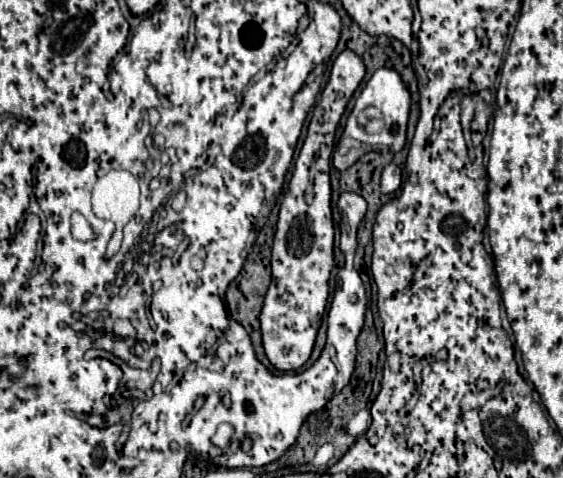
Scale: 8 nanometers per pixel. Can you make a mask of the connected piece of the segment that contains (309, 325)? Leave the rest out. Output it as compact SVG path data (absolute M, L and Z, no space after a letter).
M344 50L332 64L330 80L318 108L312 112L308 136L298 154L288 192L280 204L278 230L272 246L272 284L264 296L259 316L260 330L268 360L282 372L298 370L312 352L320 320L329 298L329 278L334 266L334 226L330 208L330 160L334 130L348 100L364 78L362 58Z

